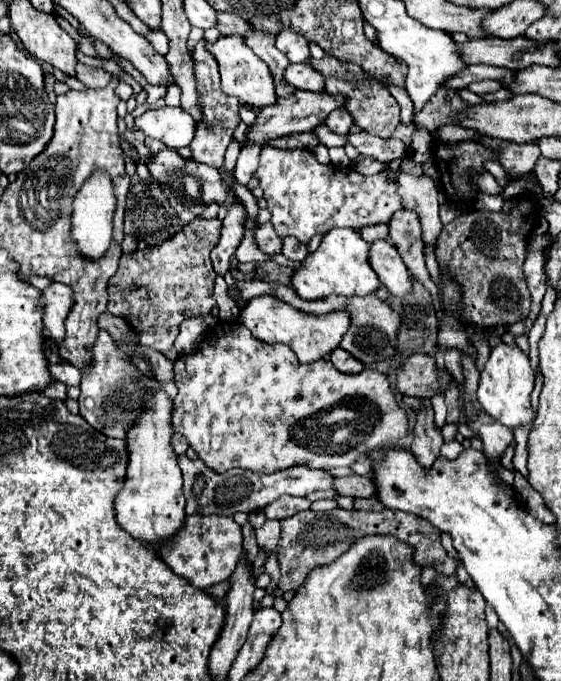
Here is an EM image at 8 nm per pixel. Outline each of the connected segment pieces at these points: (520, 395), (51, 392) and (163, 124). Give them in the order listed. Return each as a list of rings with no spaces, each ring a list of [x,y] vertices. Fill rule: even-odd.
[[[500,343],[490,351],[490,357],[480,373],[480,387],[478,387],[478,401],[486,413],[490,413],[502,425],[516,429],[522,423],[534,419],[530,407],[530,393],[534,389],[534,373],[528,363],[528,355],[518,345]]]
[[[54,381],[50,387],[46,387],[44,391],[42,391],[46,397],[50,397],[50,399],[62,399],[62,401],[66,401],[66,385],[64,383],[58,383],[58,381]]]
[[[162,107],[146,111],[136,117],[136,129],[144,131],[146,137],[160,139],[172,149],[188,147],[196,133],[196,123],[190,113],[180,107]]]

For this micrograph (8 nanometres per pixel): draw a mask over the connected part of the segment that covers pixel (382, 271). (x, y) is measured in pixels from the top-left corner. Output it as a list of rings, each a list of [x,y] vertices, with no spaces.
[[[374,241],[370,245],[370,265],[392,295],[406,297],[412,293],[412,275],[390,241]]]

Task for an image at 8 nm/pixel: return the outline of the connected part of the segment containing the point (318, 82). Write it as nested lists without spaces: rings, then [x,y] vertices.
[[[298,63],[298,65],[288,65],[284,73],[286,81],[294,85],[296,89],[308,89],[308,91],[322,91],[324,77],[316,69],[310,69],[310,63]]]

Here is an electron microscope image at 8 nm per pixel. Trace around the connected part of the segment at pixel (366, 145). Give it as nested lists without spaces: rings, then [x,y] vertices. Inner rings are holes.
[[[360,131],[358,135],[348,133],[346,139],[348,139],[348,143],[352,143],[352,145],[360,151],[360,155],[378,159],[378,161],[382,161],[382,163],[390,163],[392,159],[404,157],[404,155],[408,153],[406,145],[404,145],[400,139],[396,139],[396,137],[380,139],[380,137],[374,137],[374,135],[370,135],[370,133]]]

